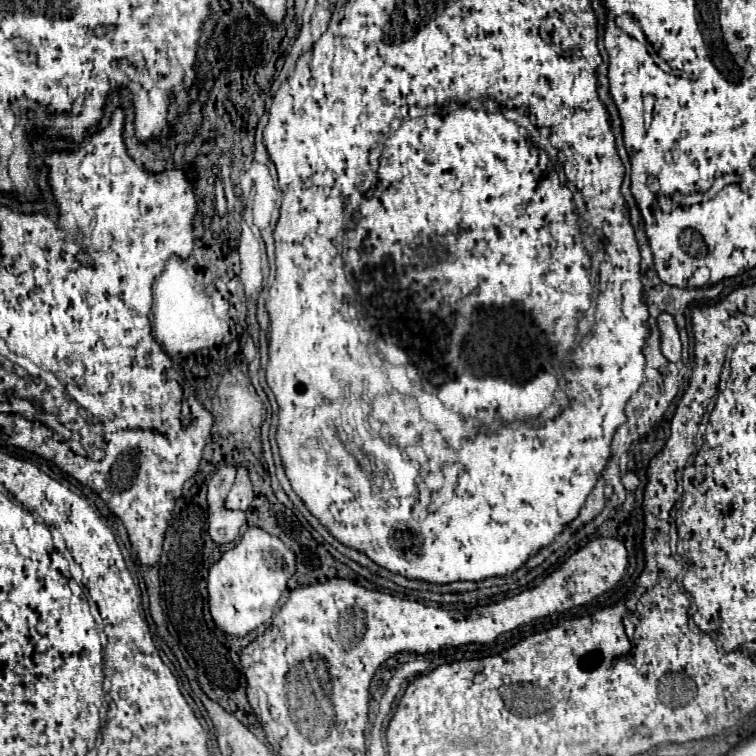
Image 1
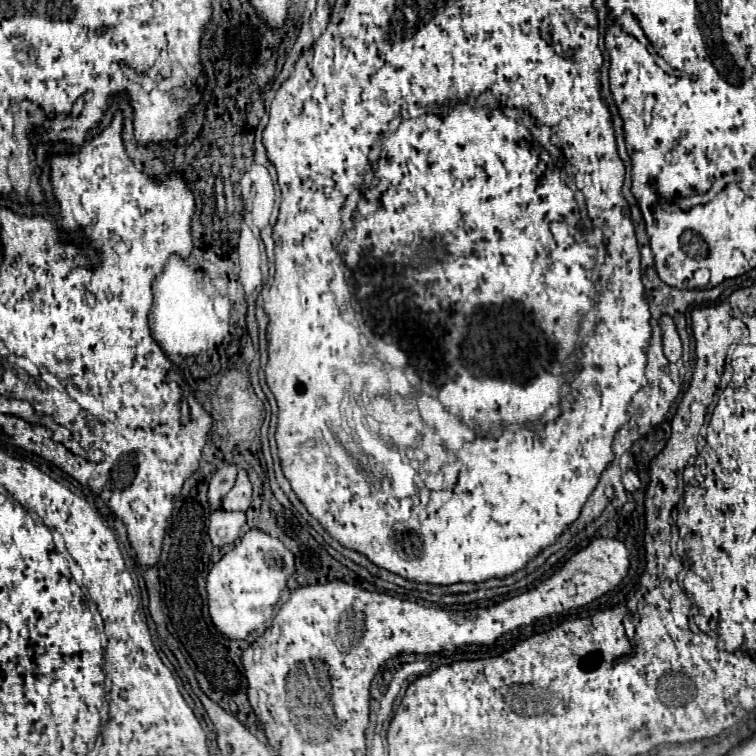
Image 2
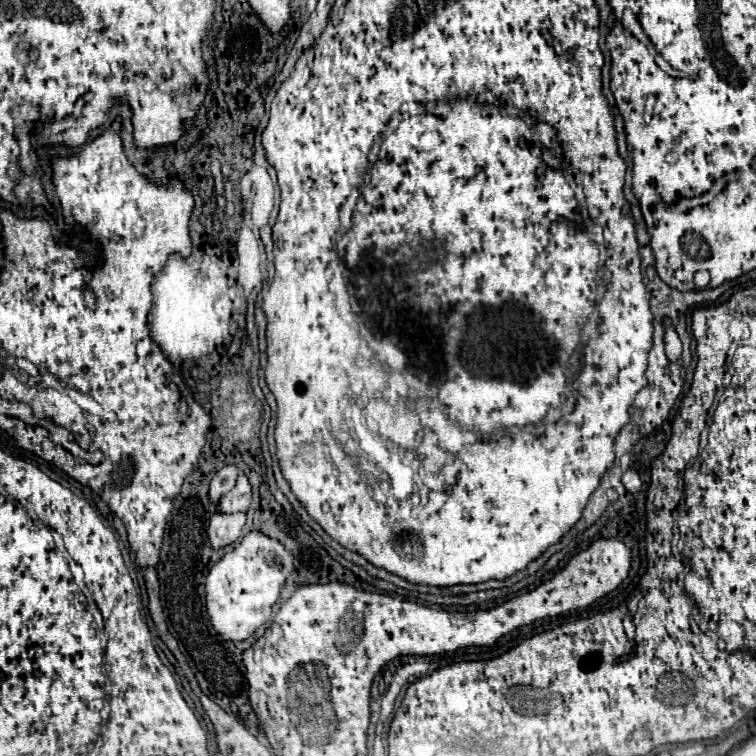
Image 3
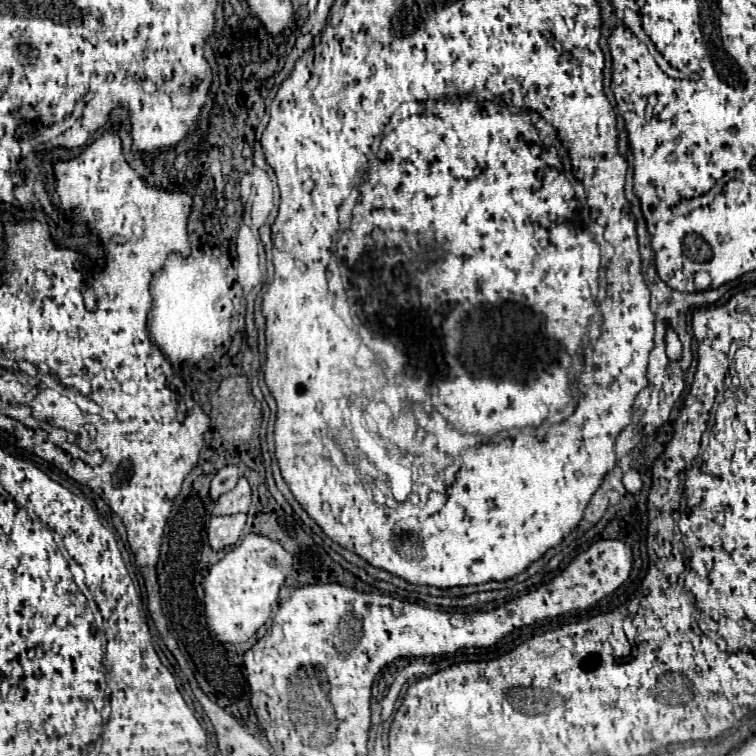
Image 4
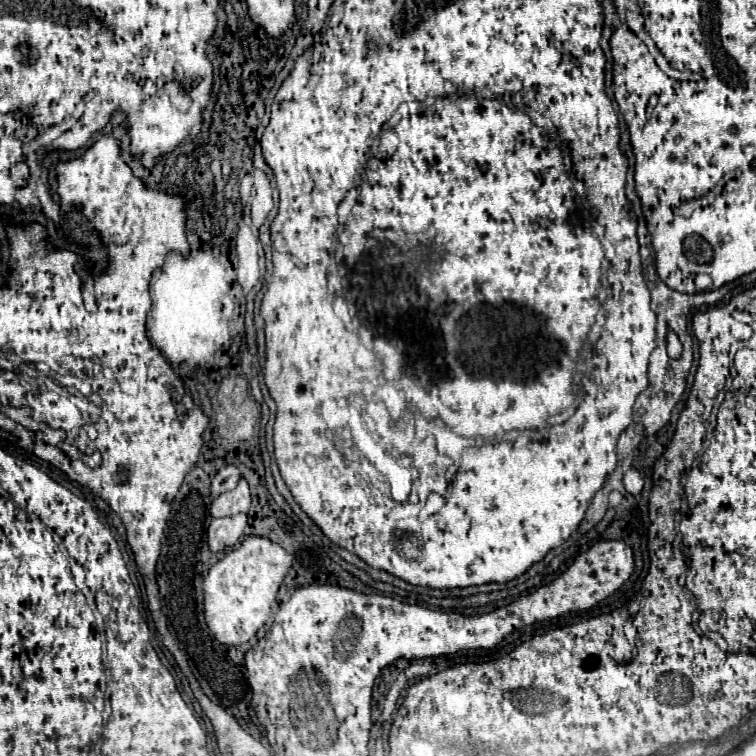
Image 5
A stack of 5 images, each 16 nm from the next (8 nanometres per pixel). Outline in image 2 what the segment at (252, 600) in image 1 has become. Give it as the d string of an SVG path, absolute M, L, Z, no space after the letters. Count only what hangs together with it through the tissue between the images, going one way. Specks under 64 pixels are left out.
M260 530L244 534L238 546L218 560L208 574L208 614L214 628L228 640L244 640L256 628L270 620L272 608L280 598L280 592L294 572L294 556L284 544Z

